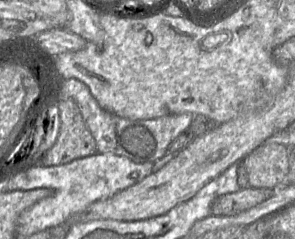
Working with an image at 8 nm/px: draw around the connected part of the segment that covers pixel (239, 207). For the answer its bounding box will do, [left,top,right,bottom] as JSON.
[211,188,274,216]

